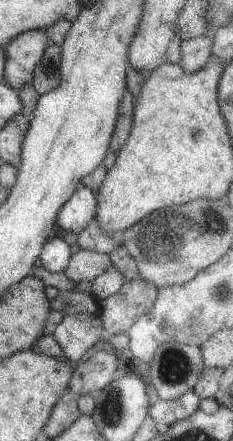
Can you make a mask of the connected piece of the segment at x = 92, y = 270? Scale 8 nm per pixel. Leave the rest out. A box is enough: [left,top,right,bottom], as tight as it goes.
[61,249,111,283]

